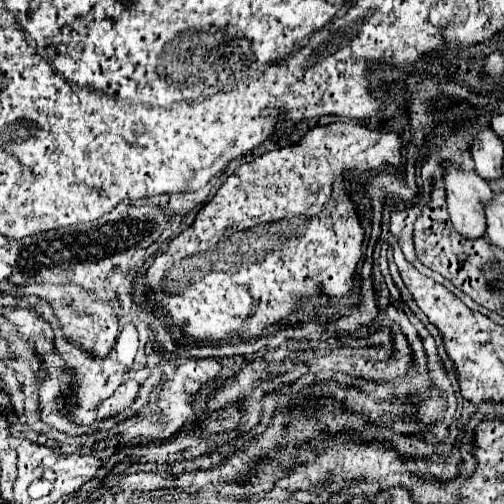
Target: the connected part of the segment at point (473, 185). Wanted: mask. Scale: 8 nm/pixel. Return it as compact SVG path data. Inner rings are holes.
M448 162L442 164L446 170L444 182L446 182L446 202L448 202L448 212L454 230L464 238L464 240L478 240L484 236L486 230L486 218L484 218L484 202L492 200L492 190L486 180L482 180L476 172L468 172L464 168L458 168L456 164Z

